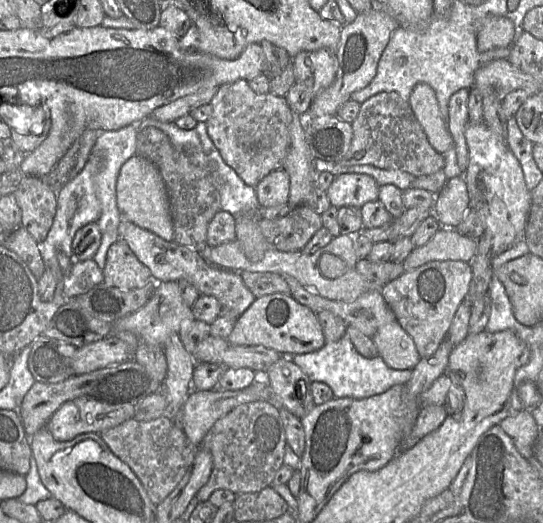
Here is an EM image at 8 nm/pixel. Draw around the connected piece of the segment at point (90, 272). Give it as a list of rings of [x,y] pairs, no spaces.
[[[94,260],[75,261],[71,270],[63,275],[64,297],[68,301],[83,295],[103,279],[103,270]]]

